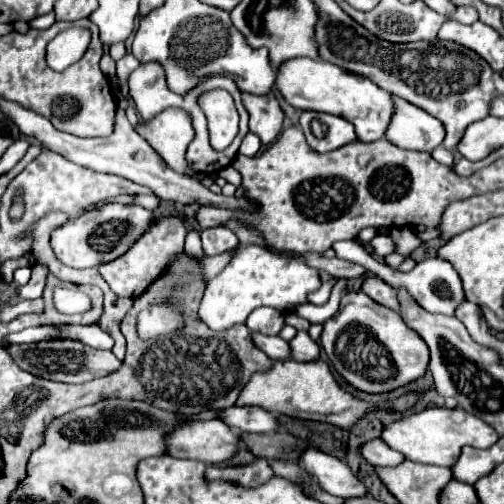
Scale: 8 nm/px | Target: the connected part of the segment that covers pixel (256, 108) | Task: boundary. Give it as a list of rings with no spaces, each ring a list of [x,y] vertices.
[[[242,93],[242,103],[250,113],[250,131],[256,133],[264,145],[272,143],[282,131],[284,113],[274,101],[274,97],[258,97]]]

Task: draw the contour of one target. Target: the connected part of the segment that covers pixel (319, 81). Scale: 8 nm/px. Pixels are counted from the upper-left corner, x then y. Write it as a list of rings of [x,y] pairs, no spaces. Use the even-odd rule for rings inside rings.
[[[296,57],[284,61],[276,71],[276,87],[292,107],[300,111],[320,111],[342,117],[356,127],[360,141],[370,143],[384,137],[388,121],[392,117],[392,97],[362,75],[348,73],[328,61]]]

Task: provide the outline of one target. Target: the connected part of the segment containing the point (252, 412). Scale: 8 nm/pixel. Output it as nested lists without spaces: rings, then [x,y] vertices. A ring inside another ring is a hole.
[[[230,407],[220,411],[220,421],[242,433],[274,433],[278,429],[278,419],[260,407]]]

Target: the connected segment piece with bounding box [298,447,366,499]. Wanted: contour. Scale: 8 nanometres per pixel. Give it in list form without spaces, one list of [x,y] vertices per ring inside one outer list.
[[[308,447],[300,455],[300,465],[318,481],[318,485],[334,493],[336,497],[350,499],[350,497],[362,497],[366,495],[364,485],[358,481],[358,477],[348,469],[348,465],[328,453],[322,453],[314,447]]]

